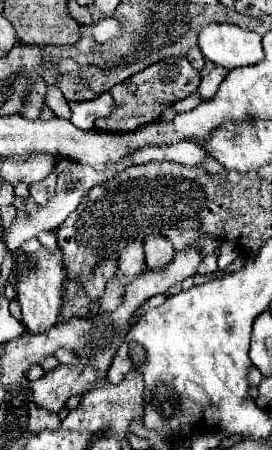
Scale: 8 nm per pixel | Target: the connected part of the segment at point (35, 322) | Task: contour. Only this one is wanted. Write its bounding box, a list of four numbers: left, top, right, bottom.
[16,247,66,333]

